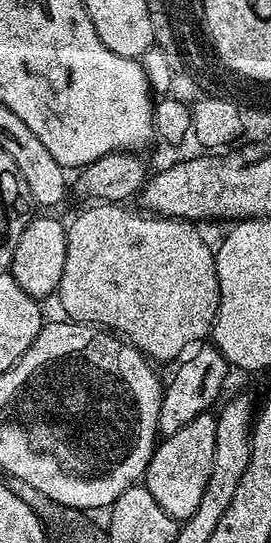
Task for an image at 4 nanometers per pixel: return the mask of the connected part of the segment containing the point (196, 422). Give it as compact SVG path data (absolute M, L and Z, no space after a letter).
M205 412L200 414L200 418L192 418L188 426L165 437L155 447L150 465L146 467L144 486L152 498L160 502L160 510L168 513L173 520L181 522L192 518L192 514L196 514L196 506L200 506L200 497L208 486L208 474L212 474L217 425L217 419L210 412Z

